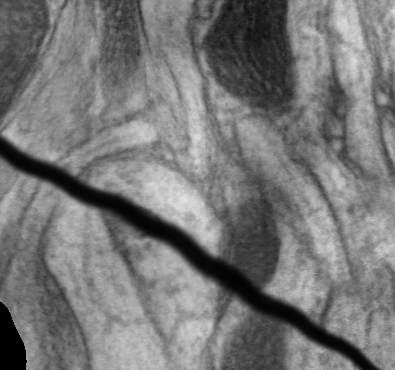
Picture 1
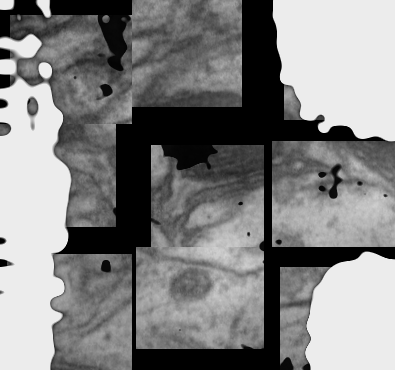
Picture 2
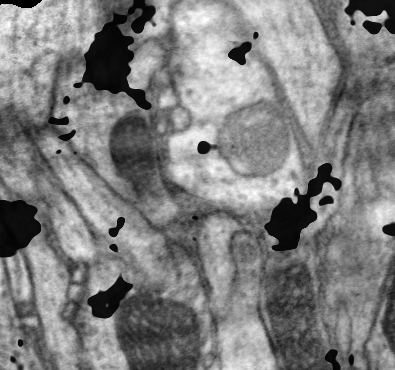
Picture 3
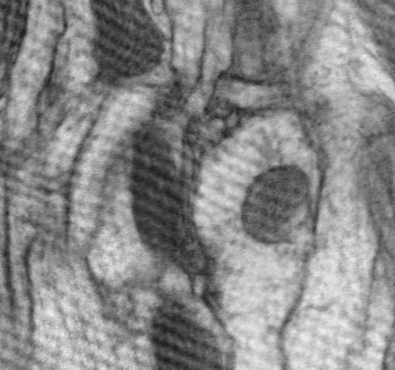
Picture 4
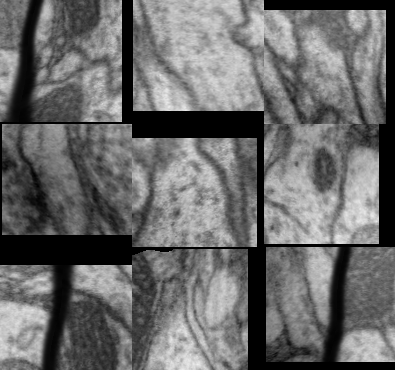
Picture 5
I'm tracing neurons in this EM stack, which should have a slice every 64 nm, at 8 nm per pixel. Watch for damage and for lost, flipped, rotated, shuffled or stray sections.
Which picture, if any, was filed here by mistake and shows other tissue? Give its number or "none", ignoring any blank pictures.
none

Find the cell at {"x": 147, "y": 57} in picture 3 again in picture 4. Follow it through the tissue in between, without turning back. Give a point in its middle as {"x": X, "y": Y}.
{"x": 171, "y": 279}

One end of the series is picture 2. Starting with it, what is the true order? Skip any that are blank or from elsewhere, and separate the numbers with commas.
2, 5, 4, 1, 3

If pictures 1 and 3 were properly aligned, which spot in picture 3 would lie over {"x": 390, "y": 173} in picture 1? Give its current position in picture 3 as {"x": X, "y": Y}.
{"x": 28, "y": 256}

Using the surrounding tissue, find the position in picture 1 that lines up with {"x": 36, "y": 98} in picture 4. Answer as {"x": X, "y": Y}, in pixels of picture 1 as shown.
{"x": 346, "y": 98}

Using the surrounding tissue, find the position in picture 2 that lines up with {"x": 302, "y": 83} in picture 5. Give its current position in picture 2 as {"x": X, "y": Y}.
{"x": 183, "y": 29}

